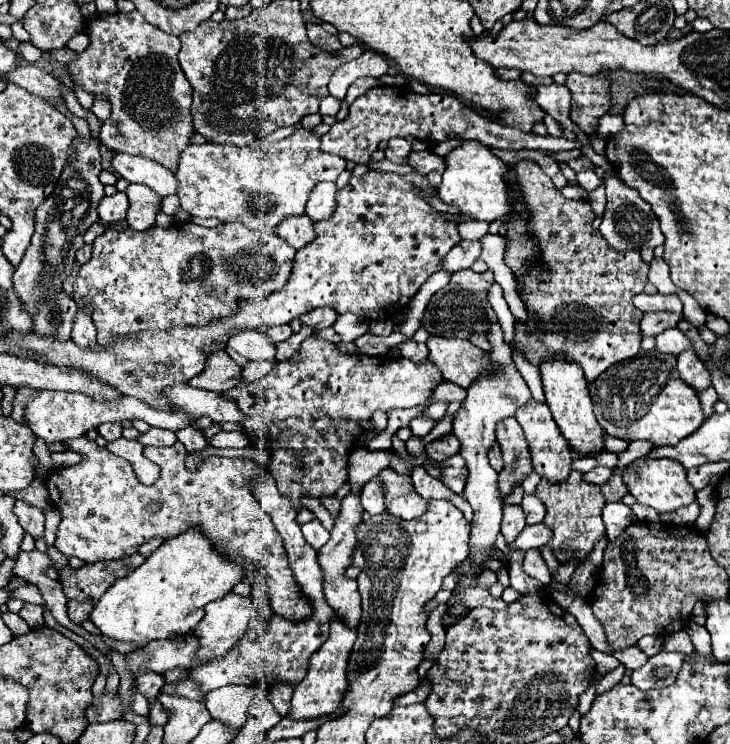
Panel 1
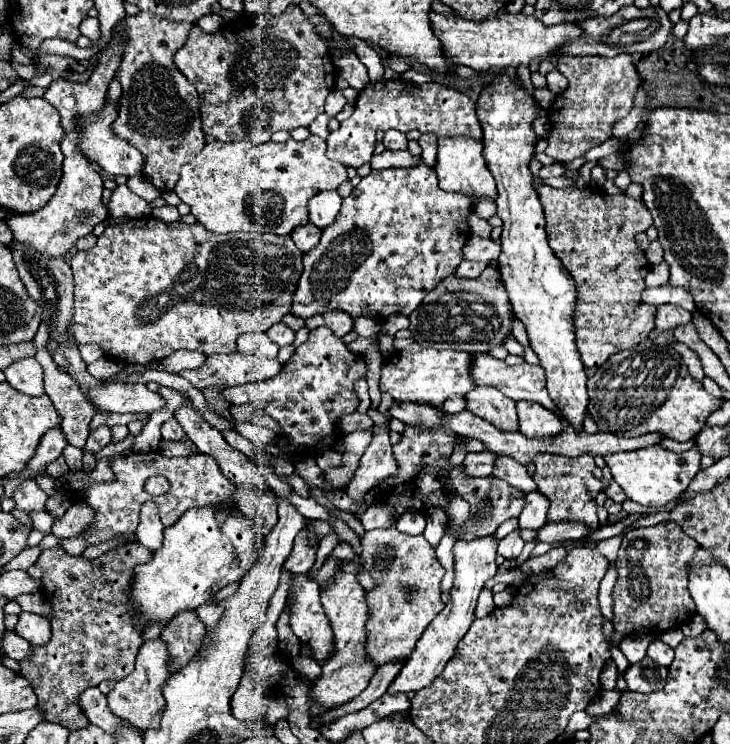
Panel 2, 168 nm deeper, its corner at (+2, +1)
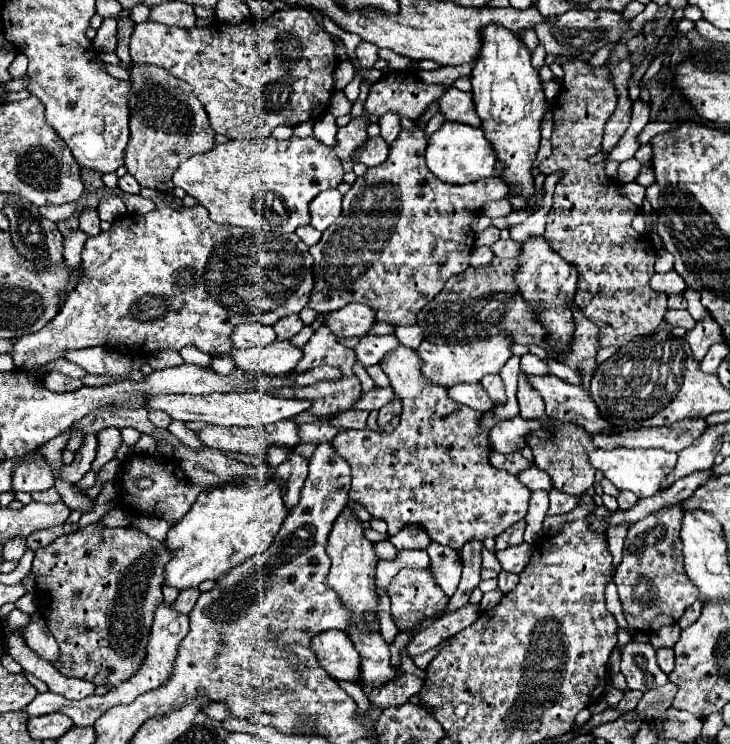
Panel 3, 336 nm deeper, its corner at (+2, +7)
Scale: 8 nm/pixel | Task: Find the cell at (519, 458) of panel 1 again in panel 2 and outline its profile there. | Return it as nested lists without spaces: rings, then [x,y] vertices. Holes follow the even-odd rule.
[[[477,386],[475,390],[471,390],[471,394],[467,394],[467,410],[503,430],[519,428],[515,400],[507,398],[493,386]]]

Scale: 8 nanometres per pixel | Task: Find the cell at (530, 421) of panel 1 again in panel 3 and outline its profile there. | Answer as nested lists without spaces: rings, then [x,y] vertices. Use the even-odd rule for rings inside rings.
[[[519,376],[517,400],[519,400],[521,416],[525,420],[543,420],[543,416],[545,416],[543,398],[539,396],[539,392],[535,392],[535,388],[531,384],[527,384],[527,380],[523,376]]]

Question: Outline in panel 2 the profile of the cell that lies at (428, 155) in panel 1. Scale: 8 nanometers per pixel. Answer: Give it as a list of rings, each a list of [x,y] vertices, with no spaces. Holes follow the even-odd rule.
[[[385,150],[381,154],[375,154],[369,164],[375,170],[385,170],[385,168],[401,168],[401,166],[407,168],[407,166],[415,166],[415,162],[419,162],[419,158],[413,156],[413,154],[409,154],[407,150],[403,150],[403,152],[389,152],[389,150]]]

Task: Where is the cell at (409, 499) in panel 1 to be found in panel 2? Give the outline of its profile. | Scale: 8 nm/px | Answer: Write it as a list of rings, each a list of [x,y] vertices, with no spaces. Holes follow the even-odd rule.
[[[407,510],[407,514],[403,514],[403,518],[399,518],[399,522],[395,522],[395,528],[399,532],[403,532],[403,534],[409,534],[409,536],[423,534],[425,516],[423,514],[415,514],[415,510]]]

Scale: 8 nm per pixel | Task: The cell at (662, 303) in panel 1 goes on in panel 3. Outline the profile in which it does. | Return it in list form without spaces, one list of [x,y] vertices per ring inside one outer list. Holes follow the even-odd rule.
[[[671,270],[667,274],[653,274],[653,278],[651,278],[649,284],[651,284],[651,288],[655,292],[663,292],[667,296],[671,296],[671,294],[683,294],[685,288],[687,288],[685,282],[683,282],[683,278],[675,270]]]

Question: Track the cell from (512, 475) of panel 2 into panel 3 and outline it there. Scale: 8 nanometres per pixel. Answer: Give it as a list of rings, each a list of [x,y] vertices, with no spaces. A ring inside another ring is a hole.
[[[533,464],[531,468],[525,468],[523,472],[519,472],[517,478],[519,478],[519,482],[525,484],[529,490],[547,490],[547,492],[549,492],[549,490],[553,488],[547,472],[539,470],[535,464]]]

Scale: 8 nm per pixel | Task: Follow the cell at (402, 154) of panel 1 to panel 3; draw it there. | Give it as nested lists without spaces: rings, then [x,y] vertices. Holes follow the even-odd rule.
[[[387,112],[379,118],[379,126],[381,126],[381,138],[387,142],[387,144],[393,144],[395,138],[399,136],[401,132],[401,124],[399,124],[399,116],[395,116],[393,112]]]

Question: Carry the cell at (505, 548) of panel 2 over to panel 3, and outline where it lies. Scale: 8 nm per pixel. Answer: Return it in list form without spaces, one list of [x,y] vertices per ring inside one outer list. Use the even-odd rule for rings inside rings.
[[[521,542],[517,546],[507,546],[497,552],[497,558],[499,558],[503,570],[519,574],[519,572],[523,572],[523,568],[527,566],[527,560],[531,558],[531,544]]]

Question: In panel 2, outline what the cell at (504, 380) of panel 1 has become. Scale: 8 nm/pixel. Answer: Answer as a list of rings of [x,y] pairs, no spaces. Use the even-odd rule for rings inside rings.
[[[495,536],[475,538],[473,542],[457,540],[453,552],[455,552],[455,584],[453,584],[453,590],[451,590],[451,600],[445,604],[441,614],[435,616],[431,626],[427,626],[427,630],[419,638],[411,658],[405,662],[401,674],[395,678],[395,682],[391,682],[391,686],[387,690],[389,694],[397,694],[397,692],[407,694],[407,692],[417,692],[421,688],[427,688],[443,672],[443,666],[455,654],[457,642],[467,634],[471,622],[475,620],[473,612],[475,612],[477,596],[479,596],[483,584],[489,578],[493,578],[495,572],[497,572],[497,564],[495,564],[497,540],[495,540]]]

